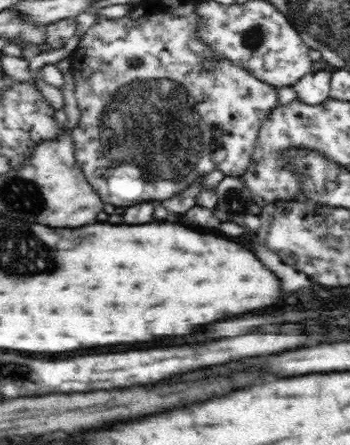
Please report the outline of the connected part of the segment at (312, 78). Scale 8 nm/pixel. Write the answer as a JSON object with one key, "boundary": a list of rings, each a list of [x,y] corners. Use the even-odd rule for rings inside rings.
{"boundary":[[[325,67],[320,71],[302,76],[293,86],[296,91],[296,98],[308,105],[316,105],[326,101],[330,98],[332,75],[332,69]]]}

